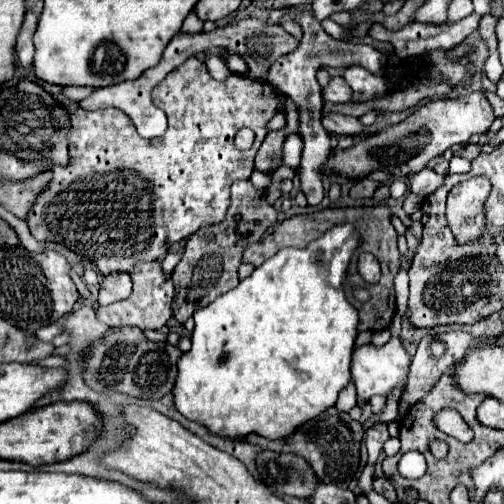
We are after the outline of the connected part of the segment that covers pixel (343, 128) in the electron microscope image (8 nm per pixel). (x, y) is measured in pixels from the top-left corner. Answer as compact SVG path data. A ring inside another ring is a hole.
M327 114L323 120L323 126L327 132L343 134L343 136L357 136L363 132L363 124L359 118L353 116L341 116L341 114Z

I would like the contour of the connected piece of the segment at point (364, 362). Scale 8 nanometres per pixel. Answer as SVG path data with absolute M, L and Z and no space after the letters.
M395 314L389 330L392 332L391 340L381 346L381 348L375 348L371 344L365 344L361 348L357 348L353 352L353 364L351 364L351 374L353 374L353 382L357 386L357 394L359 398L371 398L371 396L385 396L389 398L391 392L395 388L399 388L401 384L407 382L407 376L409 376L409 364L411 364L411 356L405 352L405 348L401 346L399 339L402 320L399 314Z

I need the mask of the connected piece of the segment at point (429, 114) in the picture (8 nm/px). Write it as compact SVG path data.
M467 94L461 98L445 98L445 100L429 100L421 108L417 108L407 120L385 128L373 136L367 136L359 142L359 146L351 146L347 150L331 150L331 156L325 164L325 172L339 172L345 176L361 178L373 170L383 170L393 176L407 176L419 172L427 166L429 160L441 156L447 148L455 144L465 144L473 134L487 132L495 120L493 108L487 102L485 94Z

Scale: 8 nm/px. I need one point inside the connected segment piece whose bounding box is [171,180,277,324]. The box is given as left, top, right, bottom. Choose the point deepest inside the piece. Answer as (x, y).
(208, 268)

